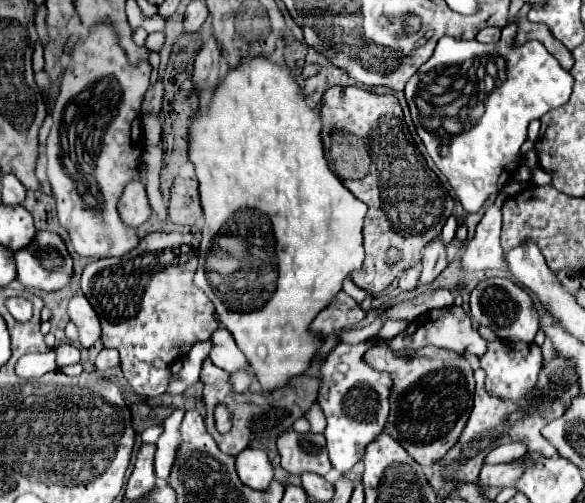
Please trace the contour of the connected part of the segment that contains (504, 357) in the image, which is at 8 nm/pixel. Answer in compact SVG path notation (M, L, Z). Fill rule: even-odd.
M494 341L488 343L486 355L480 357L480 367L486 371L486 391L500 399L520 401L526 399L538 381L542 369L542 353L534 343L512 343L512 341Z

